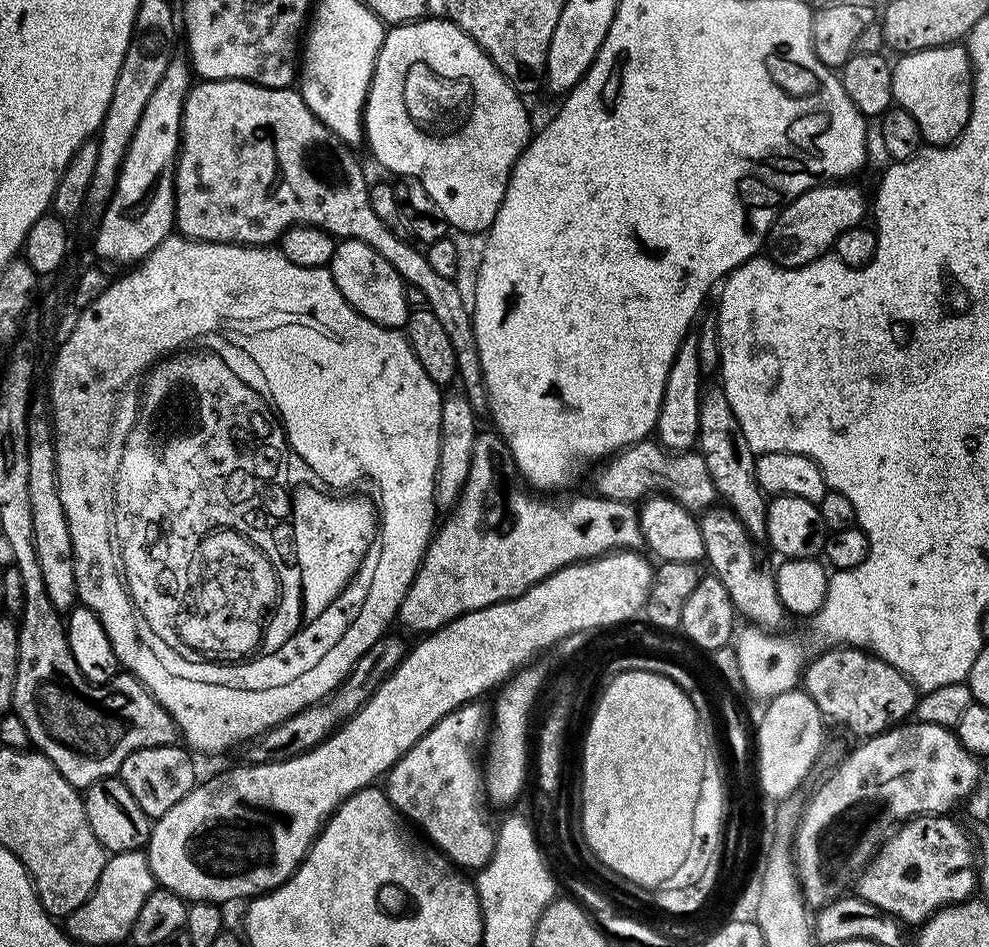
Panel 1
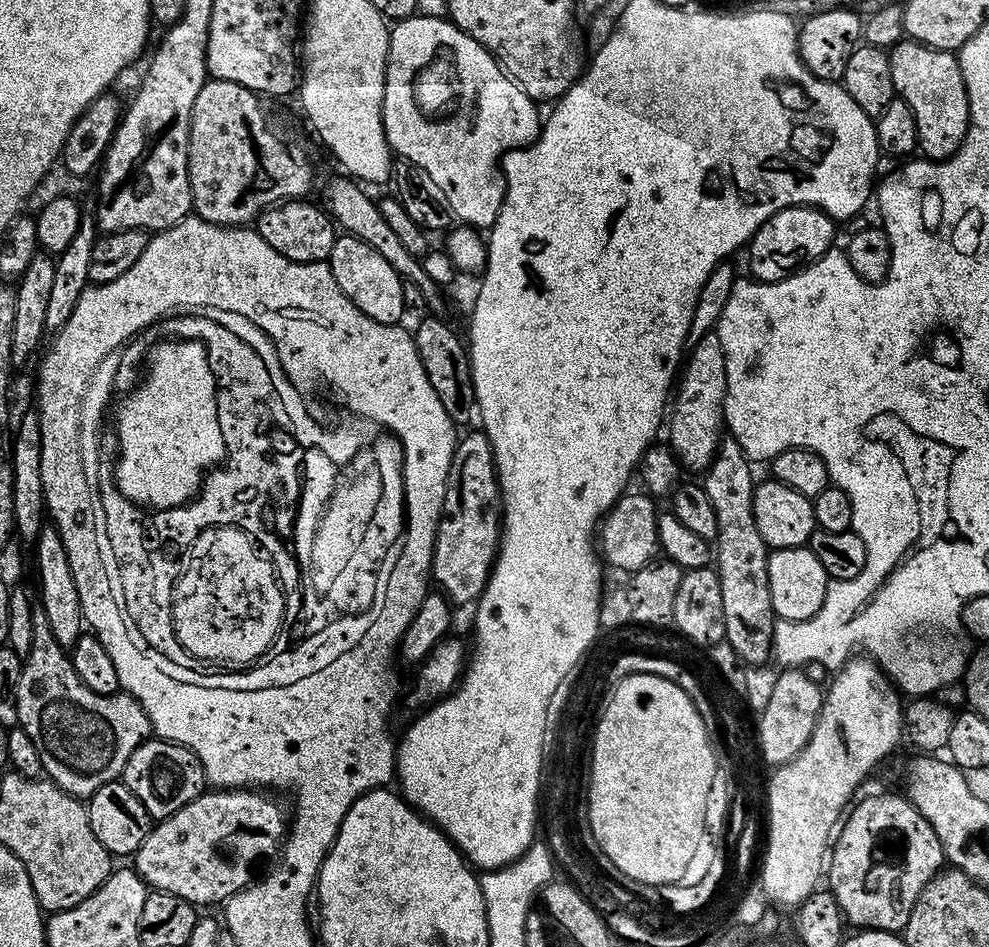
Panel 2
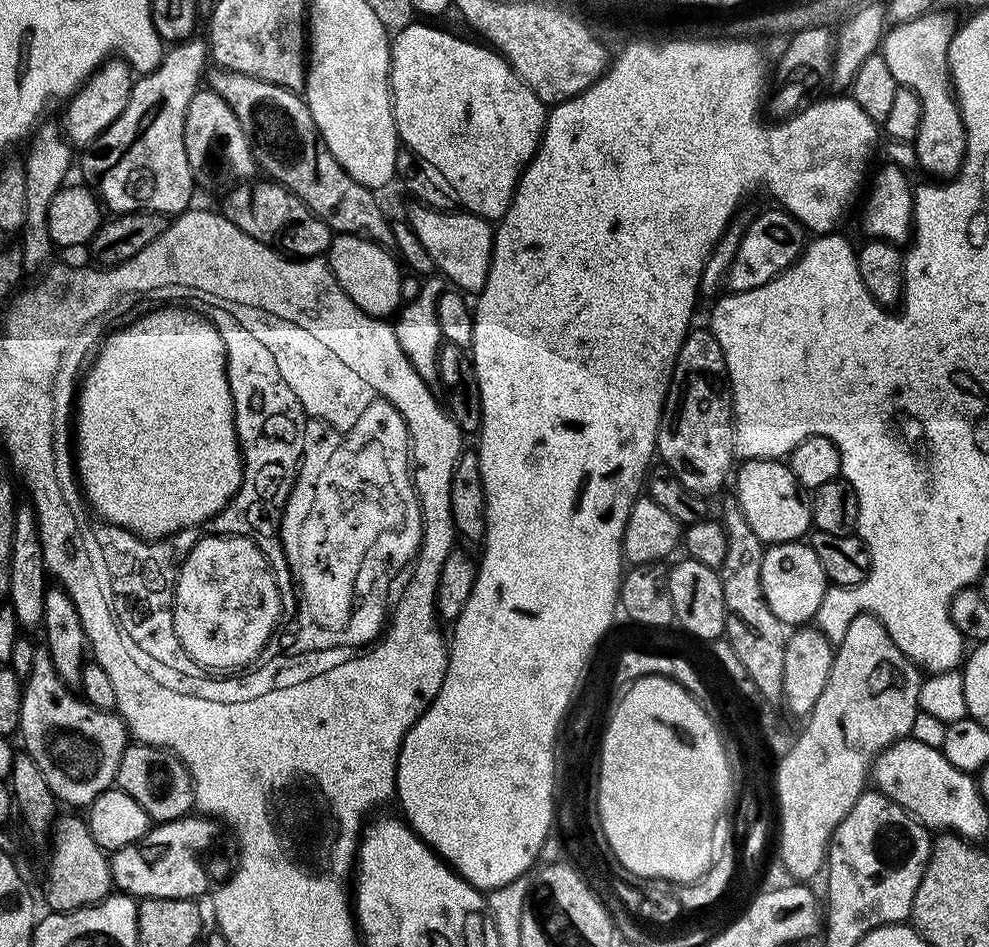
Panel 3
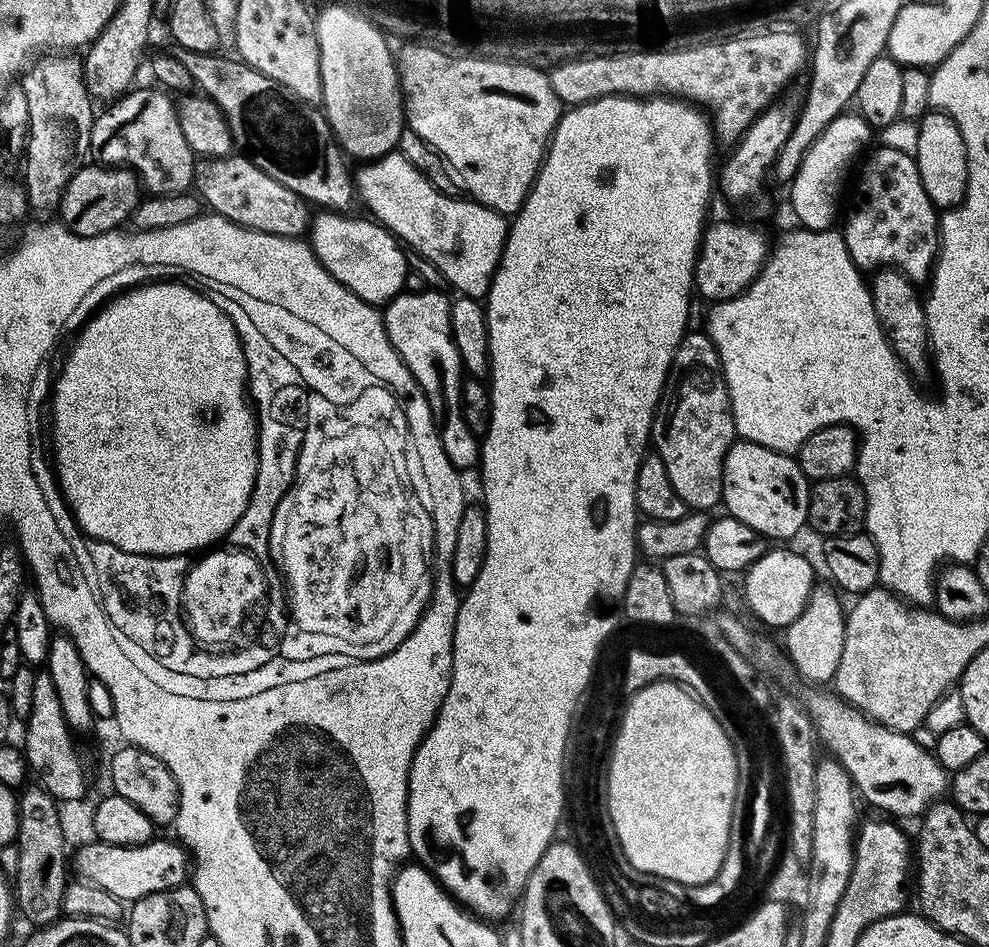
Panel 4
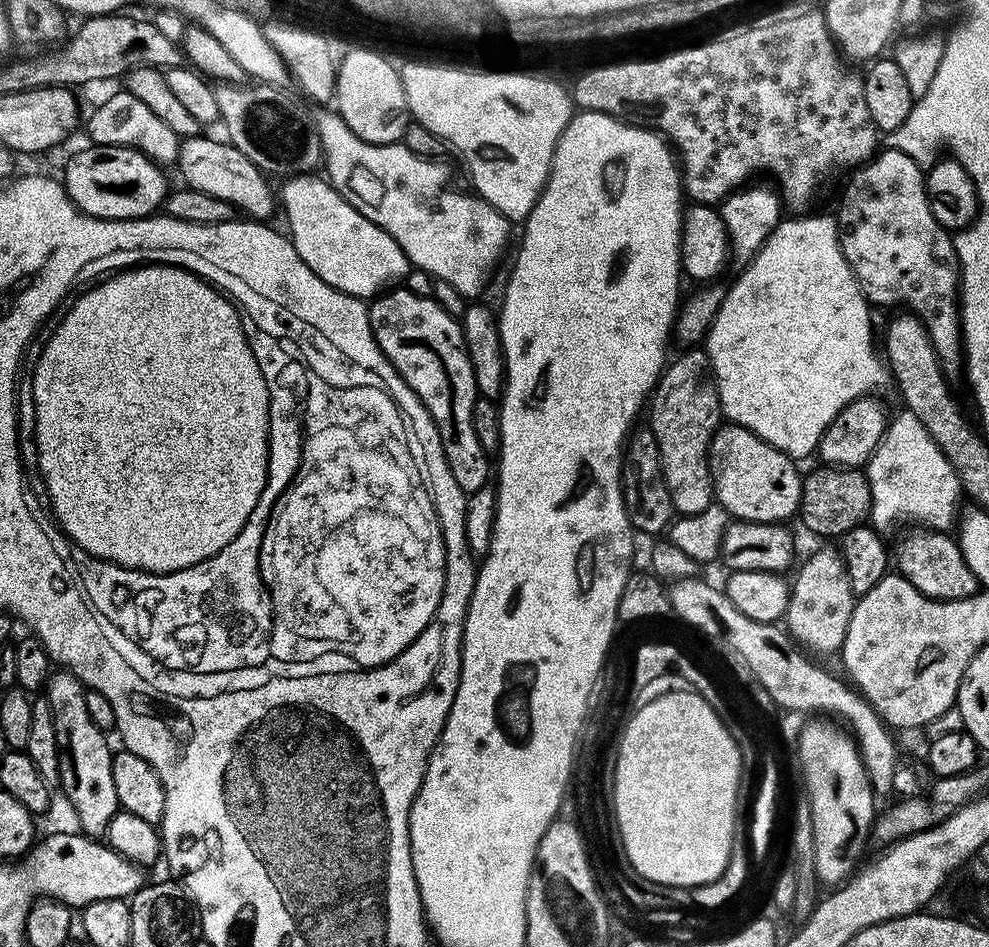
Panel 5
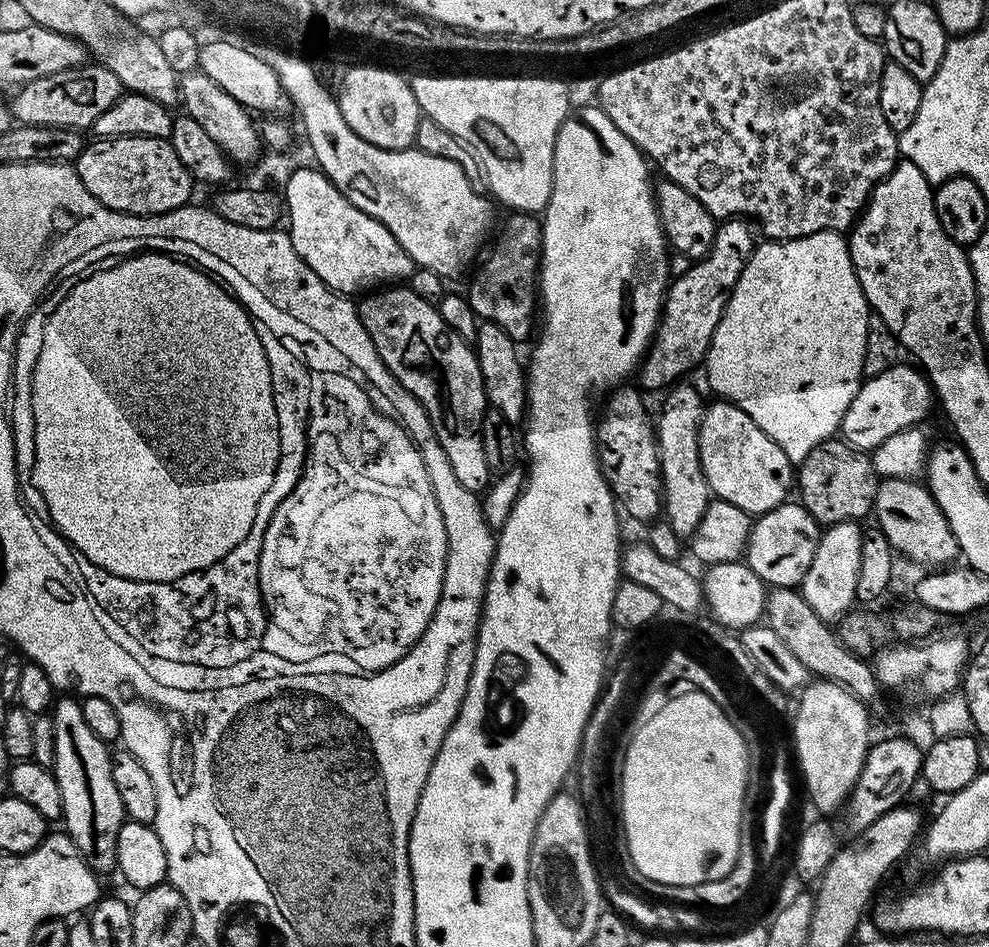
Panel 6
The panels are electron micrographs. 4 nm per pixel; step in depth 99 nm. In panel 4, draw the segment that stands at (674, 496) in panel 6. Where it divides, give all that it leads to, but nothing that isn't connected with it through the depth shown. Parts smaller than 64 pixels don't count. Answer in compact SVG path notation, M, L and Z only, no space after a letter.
M689 331L685 333L672 359L671 370L668 372L664 392L653 420L651 439L655 453L662 458L663 465L666 466L671 486L688 504L689 509L708 512L710 508L721 503L724 457L736 437L736 423L733 420L728 384L724 380L717 348L705 331Z

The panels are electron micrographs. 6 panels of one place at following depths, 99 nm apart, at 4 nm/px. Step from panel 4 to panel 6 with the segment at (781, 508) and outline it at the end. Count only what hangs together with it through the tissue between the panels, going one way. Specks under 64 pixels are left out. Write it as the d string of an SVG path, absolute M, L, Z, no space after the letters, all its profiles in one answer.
M714 404L701 415L697 433L700 465L717 499L738 506L749 516L774 510L789 499L788 483L794 480L793 463L783 447L745 409Z

